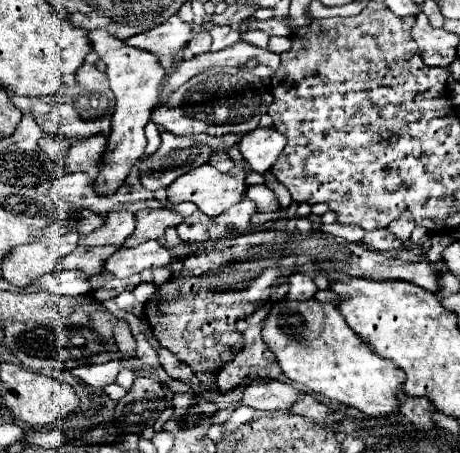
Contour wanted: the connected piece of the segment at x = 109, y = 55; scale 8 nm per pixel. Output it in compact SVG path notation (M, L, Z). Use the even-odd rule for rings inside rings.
M103 29L89 31L89 43L93 51L99 55L99 59L103 59L107 65L111 91L115 93L115 99L117 99L115 113L111 117L111 131L107 137L107 147L105 147L105 153L99 165L101 167L99 177L93 183L93 189L97 195L111 195L123 185L123 181L131 173L131 167L145 153L147 139L145 139L143 127L149 123L151 111L159 103L159 93L165 83L167 71L159 65L153 53L137 49L137 47L129 47L125 41L109 35Z

